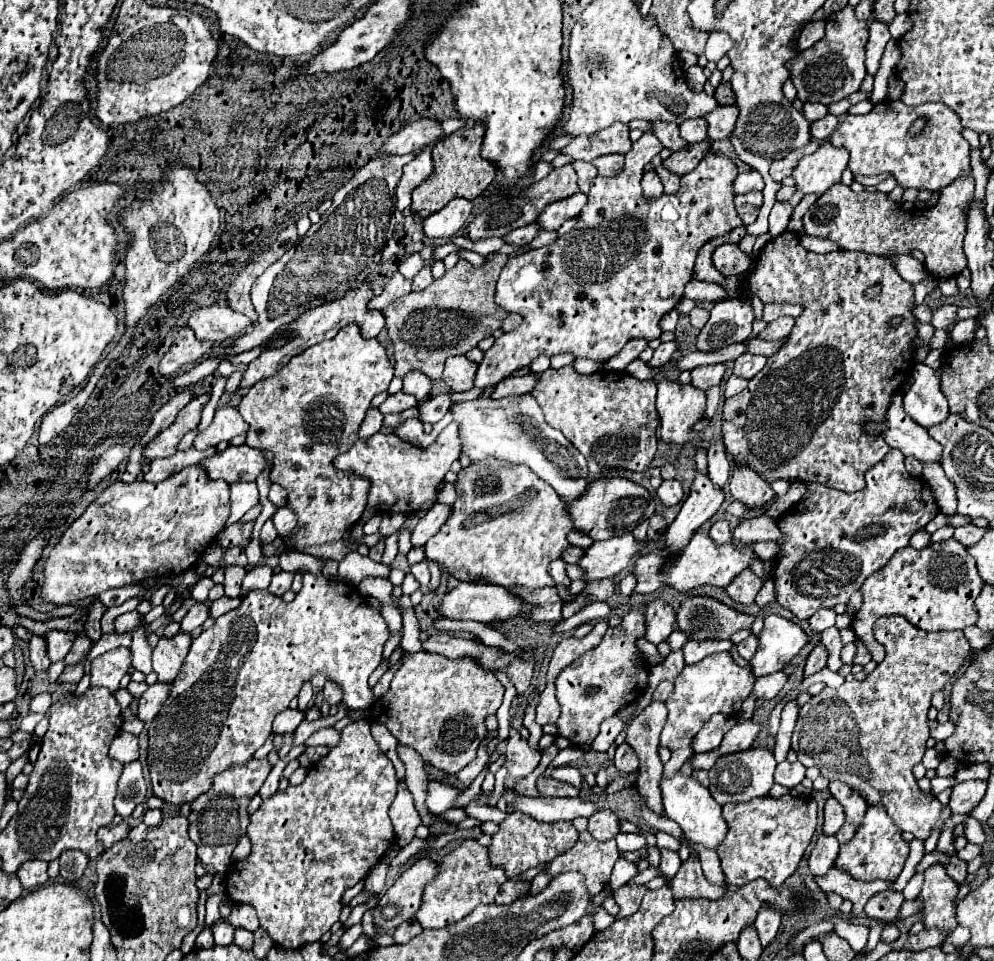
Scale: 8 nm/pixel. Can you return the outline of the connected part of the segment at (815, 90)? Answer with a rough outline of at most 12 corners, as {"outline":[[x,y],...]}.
{"outline":[[851,6],[785,64],[801,102],[827,106],[857,92],[867,20]]}

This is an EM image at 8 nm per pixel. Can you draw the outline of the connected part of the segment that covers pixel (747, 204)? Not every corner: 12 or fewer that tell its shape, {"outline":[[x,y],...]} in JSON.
{"outline":[[761,192],[735,196],[735,210],[745,226],[757,220]]}

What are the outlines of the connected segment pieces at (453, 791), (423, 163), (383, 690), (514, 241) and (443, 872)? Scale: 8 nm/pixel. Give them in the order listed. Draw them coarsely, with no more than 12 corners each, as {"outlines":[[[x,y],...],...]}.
{"outlines":[[[429,782],[427,808],[441,814],[461,792],[447,782]],[[431,148],[403,166],[395,188],[397,210],[411,206],[411,192],[433,172]],[[399,660],[383,674],[372,689],[375,700],[388,692],[394,673],[401,666]],[[537,224],[517,228],[503,236],[505,244],[525,246],[541,230]],[[475,840],[445,854],[415,920],[445,928],[507,878]]]}

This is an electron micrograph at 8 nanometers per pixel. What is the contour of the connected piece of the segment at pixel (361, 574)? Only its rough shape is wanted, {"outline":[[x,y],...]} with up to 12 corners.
{"outline":[[357,552],[339,562],[339,580],[389,578],[391,568]]}

